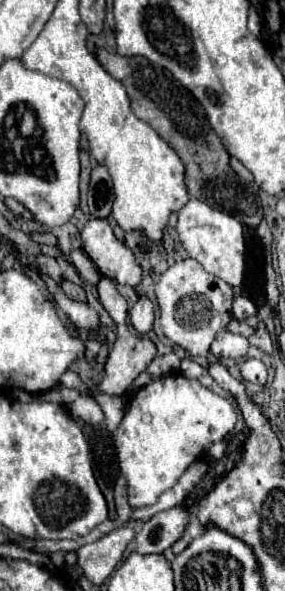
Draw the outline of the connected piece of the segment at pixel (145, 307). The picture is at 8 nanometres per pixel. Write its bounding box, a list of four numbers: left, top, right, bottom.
[128,296,154,334]

